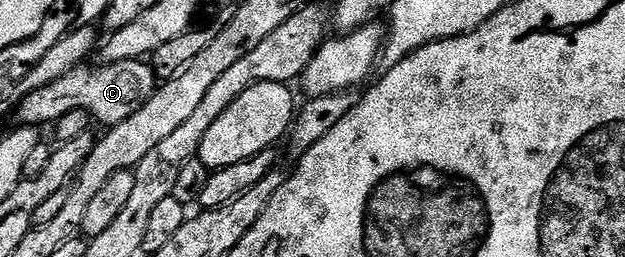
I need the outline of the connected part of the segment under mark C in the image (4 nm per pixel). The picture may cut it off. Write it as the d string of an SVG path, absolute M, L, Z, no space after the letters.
M145 60L121 61L111 65L99 64L98 69L80 65L65 70L61 77L57 77L49 85L41 85L39 89L26 94L16 106L17 124L22 127L43 127L42 125L48 124L49 121L50 124L57 123L61 117L74 109L82 109L89 113L97 124L99 121L102 127L119 125L154 94L154 66Z

